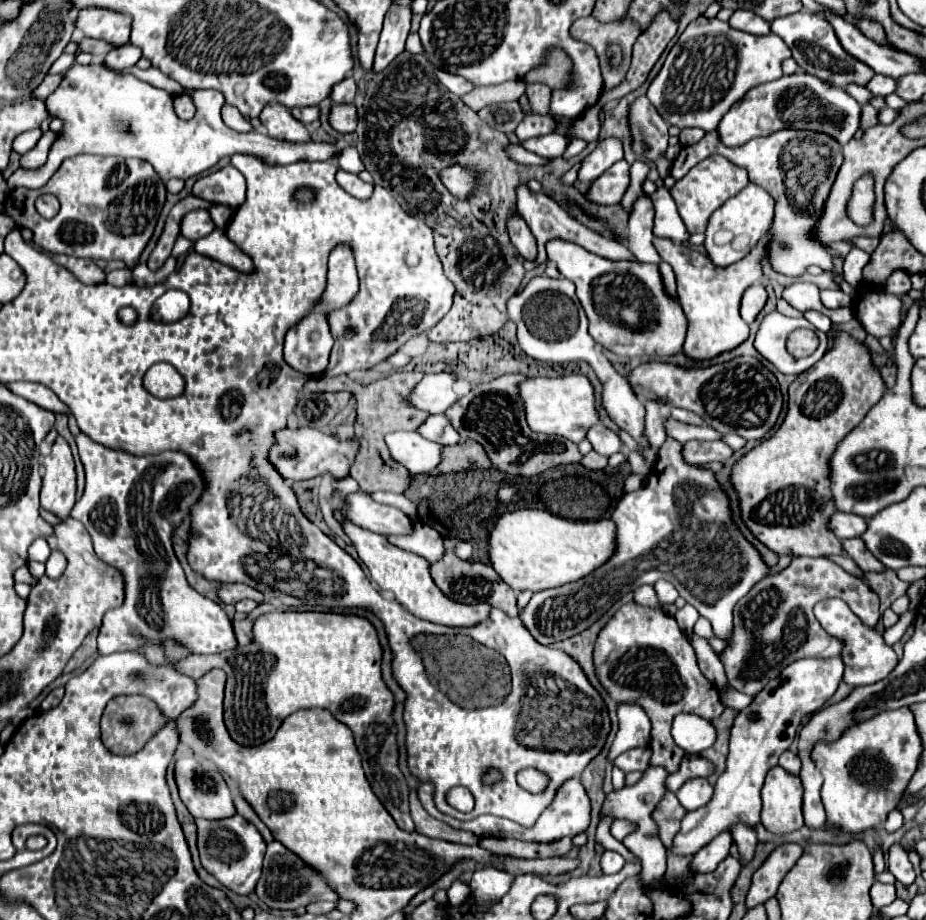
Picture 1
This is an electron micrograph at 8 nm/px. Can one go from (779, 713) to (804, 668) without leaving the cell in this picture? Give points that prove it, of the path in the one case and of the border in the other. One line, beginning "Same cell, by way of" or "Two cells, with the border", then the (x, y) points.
Same cell, by way of (787, 692)

